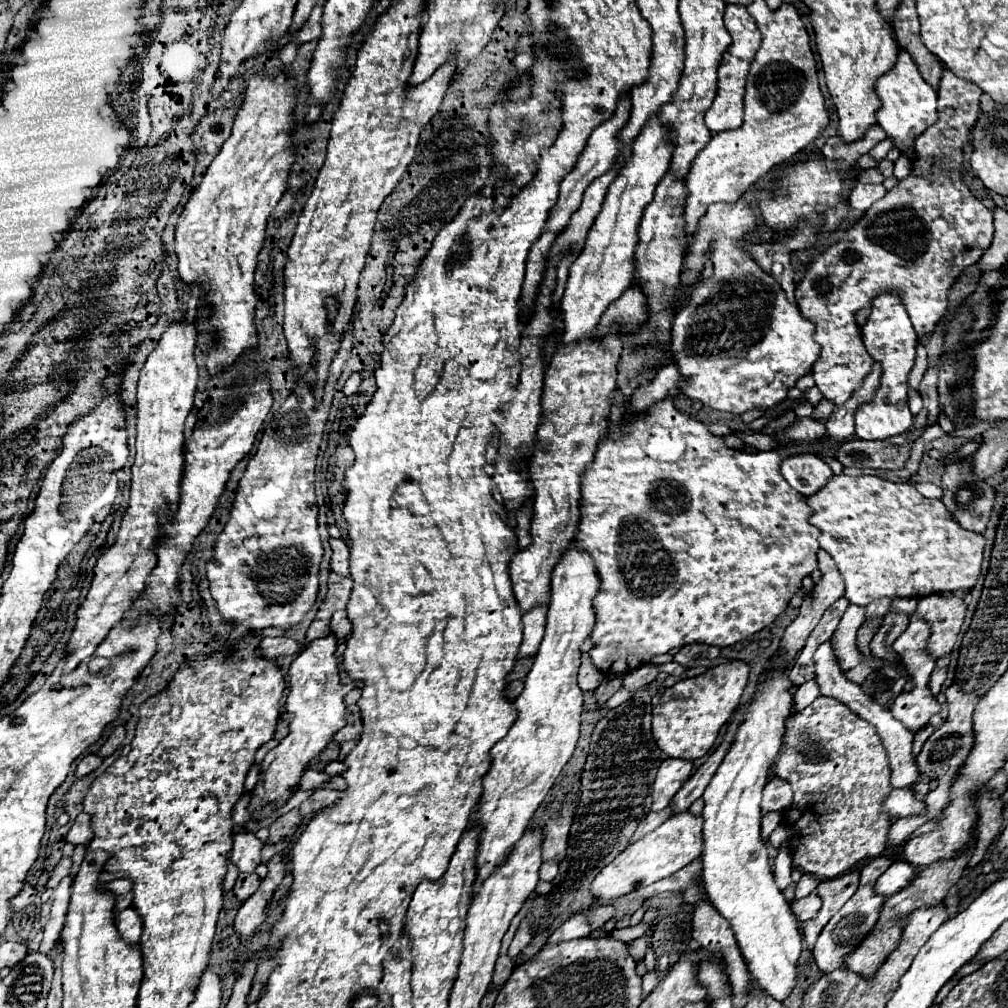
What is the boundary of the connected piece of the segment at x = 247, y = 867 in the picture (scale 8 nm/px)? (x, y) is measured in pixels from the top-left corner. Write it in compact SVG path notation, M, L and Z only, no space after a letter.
M237 833L233 845L233 865L241 873L253 873L261 863L261 847L263 843L253 833Z

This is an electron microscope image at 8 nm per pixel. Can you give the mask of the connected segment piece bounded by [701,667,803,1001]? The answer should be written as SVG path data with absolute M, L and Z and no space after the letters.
M783 667L775 669L775 675L769 675L767 683L759 687L757 699L751 703L745 723L737 729L737 739L731 745L727 757L723 759L721 767L717 769L717 775L711 779L709 787L703 793L705 809L703 809L703 883L705 891L709 895L709 901L713 907L731 923L737 945L741 949L741 955L747 963L751 983L757 991L767 993L769 997L777 1001L785 1001L791 991L795 989L797 983L797 965L799 957L803 951L801 945L801 933L799 933L799 923L783 895L783 891L777 887L771 865L769 865L769 855L767 847L761 841L761 791L767 783L767 769L777 755L781 747L781 737L785 731L785 719L791 715L791 703L793 703L793 685L787 679L787 671Z

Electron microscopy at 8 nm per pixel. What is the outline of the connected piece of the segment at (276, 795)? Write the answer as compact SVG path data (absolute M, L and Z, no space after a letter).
M327 635L323 639L315 639L309 647L305 647L289 669L289 695L287 695L287 713L291 715L289 729L291 733L265 757L263 771L263 793L251 799L253 821L259 819L259 813L265 805L275 805L275 809L283 807L297 791L299 781L307 769L307 765L325 751L327 743L333 735L345 725L345 697L353 687L341 683L339 663L333 659L337 649L335 635Z

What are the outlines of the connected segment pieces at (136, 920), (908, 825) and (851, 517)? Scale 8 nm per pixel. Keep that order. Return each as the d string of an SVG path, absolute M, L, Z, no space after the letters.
M127 907L125 911L121 911L117 915L117 929L121 933L121 937L129 943L139 943L141 931L143 931L143 923L141 917L137 915L135 907Z
M913 815L909 819L897 819L889 829L889 845L903 845L909 835L925 823L923 815Z
M835 475L819 493L807 497L815 509L811 523L821 531L819 545L835 559L843 579L845 597L855 605L869 605L883 597L925 597L961 587L975 587L981 573L985 535L965 531L947 511L943 501L923 497L911 483L893 483L881 477Z

